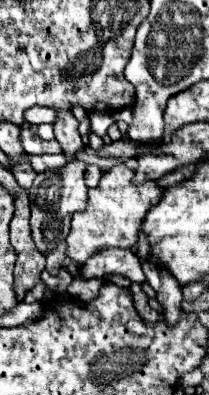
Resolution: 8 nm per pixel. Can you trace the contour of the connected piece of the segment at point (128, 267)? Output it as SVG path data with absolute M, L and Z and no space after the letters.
M106 248L94 254L82 266L82 278L104 276L104 274L122 274L128 276L132 282L140 284L146 282L138 256L132 250L122 250L122 248Z

